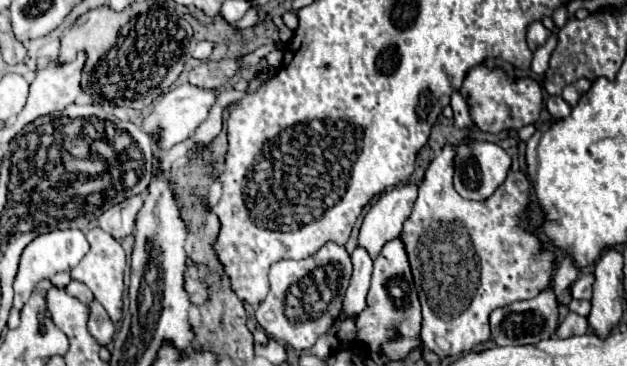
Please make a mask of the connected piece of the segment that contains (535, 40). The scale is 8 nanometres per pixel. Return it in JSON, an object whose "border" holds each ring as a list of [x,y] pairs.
{"border":[[[534,22],[530,28],[528,28],[528,46],[532,50],[536,50],[538,46],[542,46],[550,36],[550,30],[546,30],[540,22]]]}

